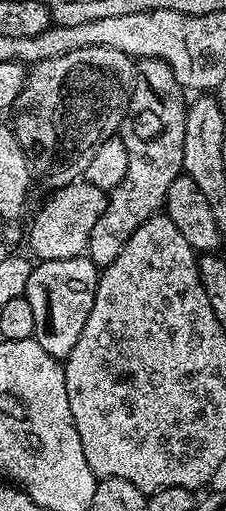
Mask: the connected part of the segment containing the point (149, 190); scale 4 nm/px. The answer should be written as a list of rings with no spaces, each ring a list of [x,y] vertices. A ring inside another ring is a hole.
[[[142,58],[135,63],[136,75],[134,84],[128,96],[128,113],[124,115],[124,124],[118,131],[118,137],[126,144],[126,176],[120,186],[116,186],[107,195],[108,203],[98,216],[98,224],[90,228],[86,235],[88,242],[87,257],[98,268],[105,268],[112,263],[117,263],[119,254],[124,245],[134,235],[135,230],[146,220],[157,217],[164,210],[166,192],[170,192],[170,184],[174,184],[176,178],[181,177],[184,165],[182,164],[182,144],[186,140],[186,116],[188,106],[184,97],[184,87],[174,80],[174,72],[161,58]]]

